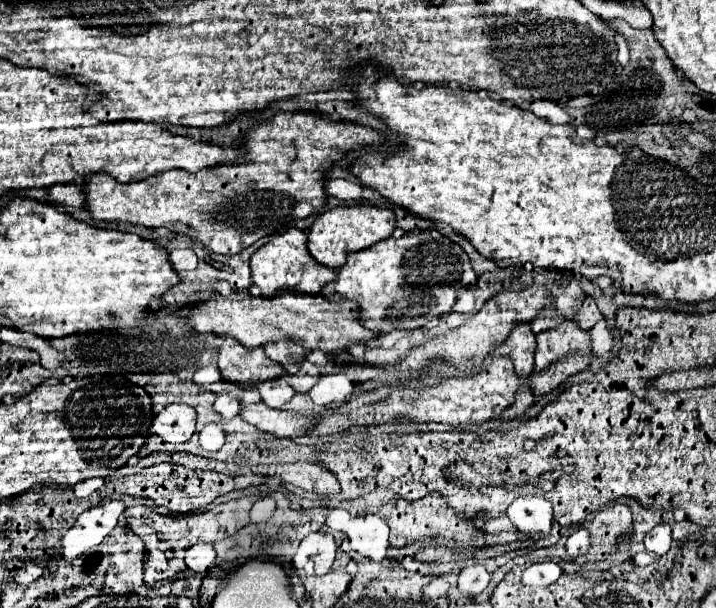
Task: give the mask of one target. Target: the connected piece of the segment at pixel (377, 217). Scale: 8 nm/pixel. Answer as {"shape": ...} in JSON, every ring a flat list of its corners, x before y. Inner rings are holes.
{"shape":[[372,205,334,207,334,209,322,213,320,217,316,217,316,221,312,223,310,233,308,233,310,255,322,265,326,265,330,269,338,269,344,265,346,253,360,251,382,239,388,239,394,231,394,221,396,221,394,211,382,209,382,207,372,207]]}

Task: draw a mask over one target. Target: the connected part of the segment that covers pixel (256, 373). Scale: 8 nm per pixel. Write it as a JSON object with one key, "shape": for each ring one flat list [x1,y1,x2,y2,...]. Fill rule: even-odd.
{"shape":[[224,337,218,351,218,369,230,383,258,385,284,375,284,367,266,357,262,347,246,349,232,337]]}

